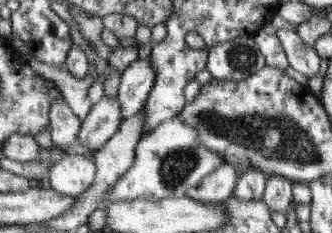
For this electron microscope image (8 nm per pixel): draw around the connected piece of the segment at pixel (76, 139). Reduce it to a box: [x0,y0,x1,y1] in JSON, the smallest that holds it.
[50,98,96,160]

